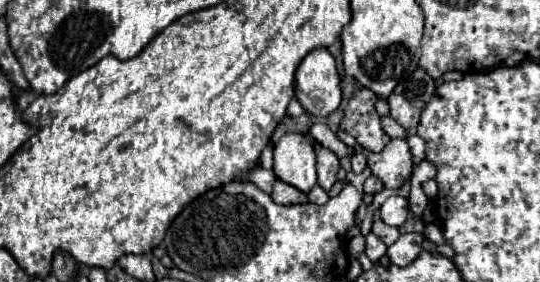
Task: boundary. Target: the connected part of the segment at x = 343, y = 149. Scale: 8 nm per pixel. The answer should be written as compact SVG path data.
M313 124L311 130L309 130L309 136L315 138L319 144L327 146L329 150L333 150L339 158L343 158L345 154L351 154L351 152L353 152L351 148L347 148L347 146L329 130L327 124Z

